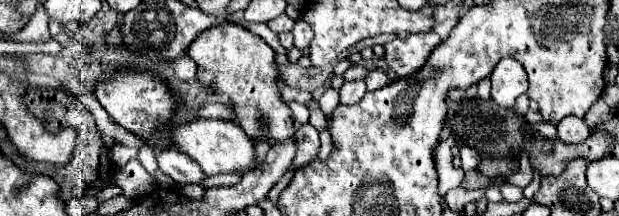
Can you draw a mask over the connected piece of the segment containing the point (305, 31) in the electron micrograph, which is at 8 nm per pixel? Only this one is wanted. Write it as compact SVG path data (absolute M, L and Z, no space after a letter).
M298 19L296 25L294 25L294 29L292 29L292 33L294 33L294 47L298 47L300 51L308 49L308 45L310 45L310 41L312 41L312 37L314 37L310 25L308 25L306 21Z

